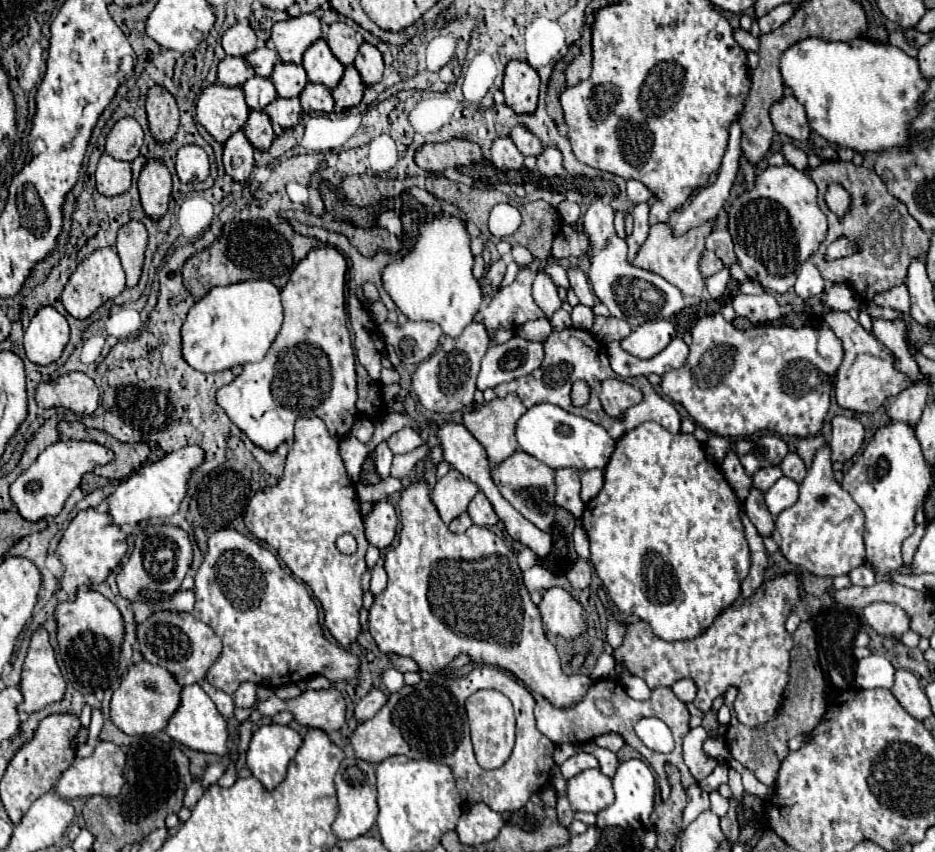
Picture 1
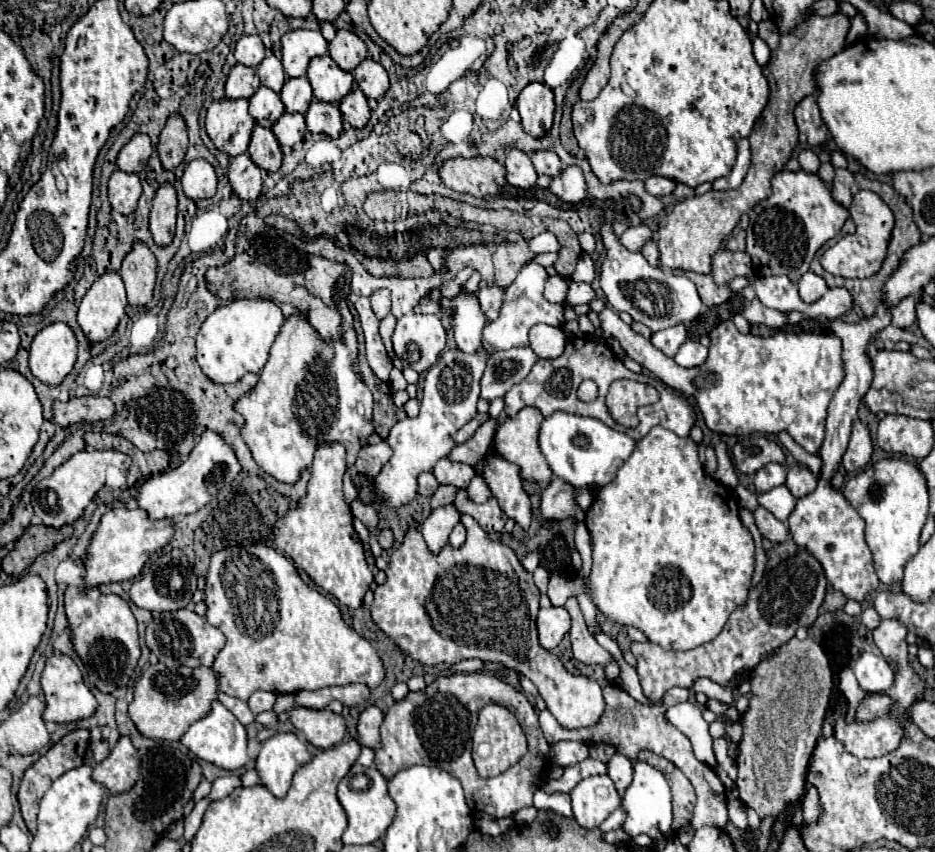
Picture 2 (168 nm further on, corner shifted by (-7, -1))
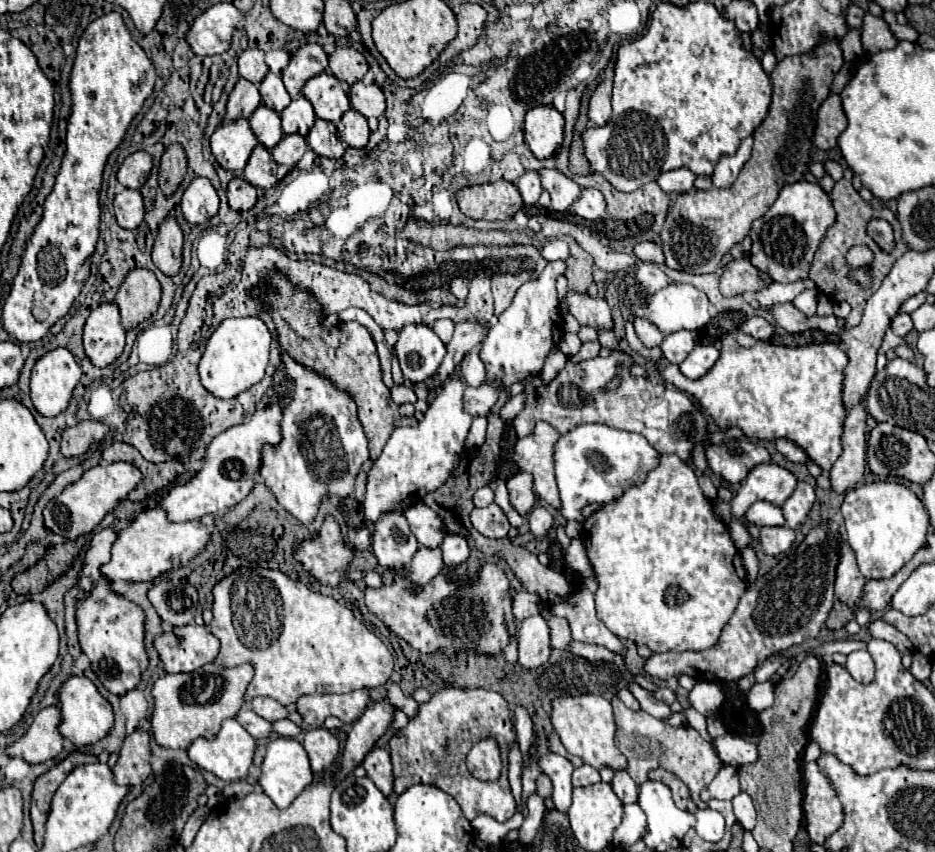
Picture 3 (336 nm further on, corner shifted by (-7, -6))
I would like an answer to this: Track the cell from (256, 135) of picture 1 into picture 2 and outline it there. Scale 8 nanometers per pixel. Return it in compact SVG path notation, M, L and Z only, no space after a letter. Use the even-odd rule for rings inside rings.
M256 126L252 132L252 140L248 146L248 156L252 162L266 170L266 172L276 172L282 164L282 150L278 146L278 140L274 138L272 130L266 130L262 126Z

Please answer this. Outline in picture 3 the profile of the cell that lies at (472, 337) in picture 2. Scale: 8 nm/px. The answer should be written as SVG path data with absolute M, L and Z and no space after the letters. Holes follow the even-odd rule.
M470 351L462 363L460 363L460 375L466 379L468 385L478 387L484 379L486 379L486 371L484 371L484 363L478 357L478 351Z

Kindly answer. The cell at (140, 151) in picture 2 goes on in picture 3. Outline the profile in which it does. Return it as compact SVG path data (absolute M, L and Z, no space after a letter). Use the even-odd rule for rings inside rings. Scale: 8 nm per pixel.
M136 151L124 159L116 177L124 187L140 189L148 179L150 169L152 169L152 157L146 151Z

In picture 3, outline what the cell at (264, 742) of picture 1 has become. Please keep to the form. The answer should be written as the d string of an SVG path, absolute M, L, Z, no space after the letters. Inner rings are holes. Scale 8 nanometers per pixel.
M278 737L268 743L266 757L262 761L262 775L260 775L258 783L262 785L264 793L276 803L278 809L286 809L302 793L302 789L312 783L312 779L314 779L314 773L310 769L308 755L296 739Z

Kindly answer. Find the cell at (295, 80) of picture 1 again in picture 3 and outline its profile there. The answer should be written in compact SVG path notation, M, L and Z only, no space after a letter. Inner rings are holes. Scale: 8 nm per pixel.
M304 95L294 99L280 115L282 115L282 131L284 133L306 135L316 121L312 103Z

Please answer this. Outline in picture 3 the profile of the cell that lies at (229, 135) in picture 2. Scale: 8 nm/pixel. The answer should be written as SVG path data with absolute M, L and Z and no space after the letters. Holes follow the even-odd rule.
M246 119L222 123L210 137L210 147L216 161L228 171L242 171L256 145L258 139L250 131Z

